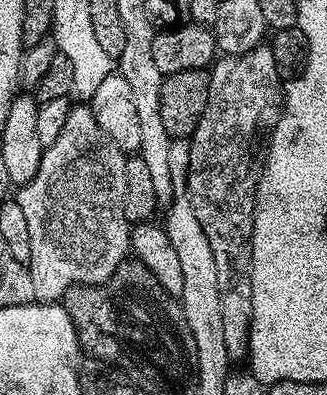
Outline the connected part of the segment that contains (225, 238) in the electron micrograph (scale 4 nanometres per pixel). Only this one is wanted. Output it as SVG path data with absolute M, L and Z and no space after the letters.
M261 45L255 47L250 53L241 55L221 54L210 68L210 97L206 101L206 113L202 113L202 121L194 129L194 133L187 140L188 145L188 202L193 206L202 230L210 243L211 252L214 253L216 276L218 280L219 309L222 312L223 340L226 341L226 353L229 360L243 360L248 353L248 338L252 332L252 314L254 313L254 285L252 284L252 234L254 233L254 209L256 208L256 186L260 180L260 170L264 168L266 155L266 140L271 136L276 122L280 120L280 112L284 109L284 89L278 69L274 65L274 53L271 46Z

